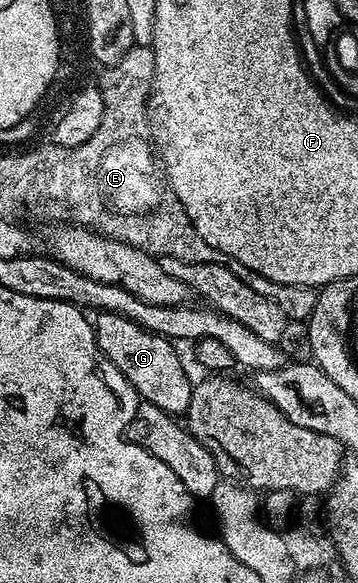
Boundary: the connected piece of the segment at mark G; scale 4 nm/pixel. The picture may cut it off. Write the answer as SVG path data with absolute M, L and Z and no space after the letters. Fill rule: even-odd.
M116 313L98 314L94 318L95 338L102 351L125 375L125 379L135 388L142 400L153 403L153 407L161 407L161 411L172 415L186 414L191 398L193 377L187 374L183 361L174 344L167 338L143 329L137 323L125 319Z

